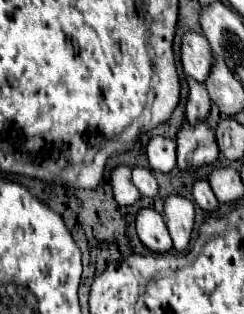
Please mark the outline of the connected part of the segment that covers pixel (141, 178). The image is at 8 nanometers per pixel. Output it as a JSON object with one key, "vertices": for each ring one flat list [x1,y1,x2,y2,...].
{"vertices":[[132,168,132,180,134,180,134,186,140,190,142,196,148,196,148,198,156,196,158,182,156,182,150,168]]}

